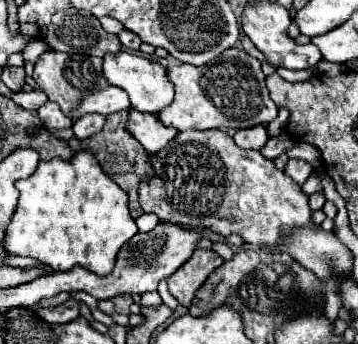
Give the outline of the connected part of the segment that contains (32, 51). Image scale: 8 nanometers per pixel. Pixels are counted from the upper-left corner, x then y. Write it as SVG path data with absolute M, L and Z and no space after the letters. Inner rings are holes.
M33 40L26 45L21 55L25 63L30 62L34 65L43 52L47 52L47 46L41 40Z

